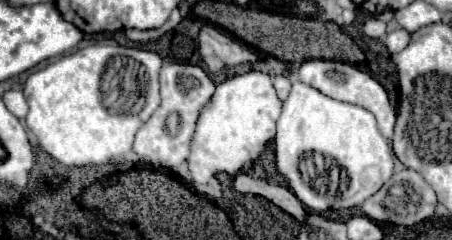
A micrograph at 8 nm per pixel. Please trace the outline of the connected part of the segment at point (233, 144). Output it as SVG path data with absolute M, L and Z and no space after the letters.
M252 70L218 84L216 94L198 118L192 140L192 152L188 158L192 180L196 184L204 184L218 172L234 176L244 164L254 162L262 154L264 146L276 136L276 120L280 110L282 102L276 96L272 78L264 72Z

